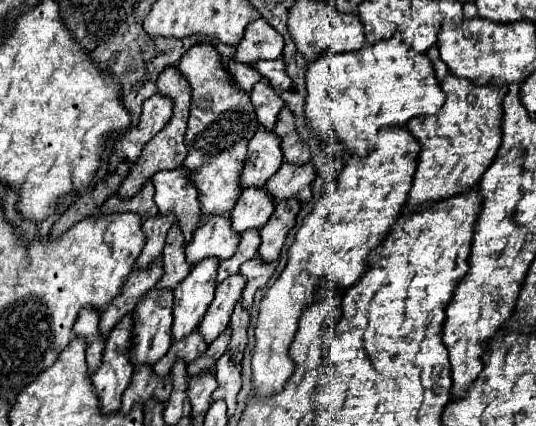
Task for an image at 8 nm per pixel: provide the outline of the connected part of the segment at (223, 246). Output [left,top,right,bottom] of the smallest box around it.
[186,216,238,266]

